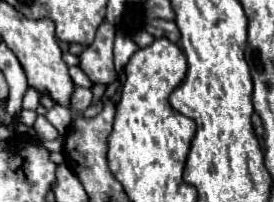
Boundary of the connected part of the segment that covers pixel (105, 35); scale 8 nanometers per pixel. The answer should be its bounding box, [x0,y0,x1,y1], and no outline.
[80,20,118,86]

